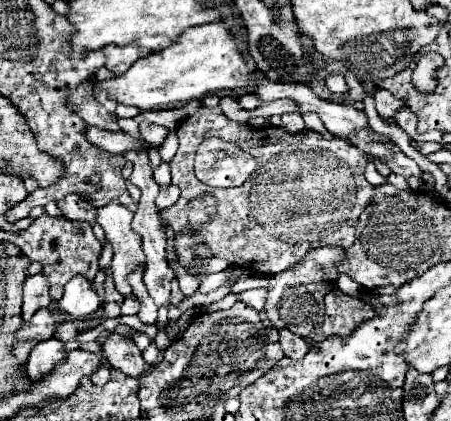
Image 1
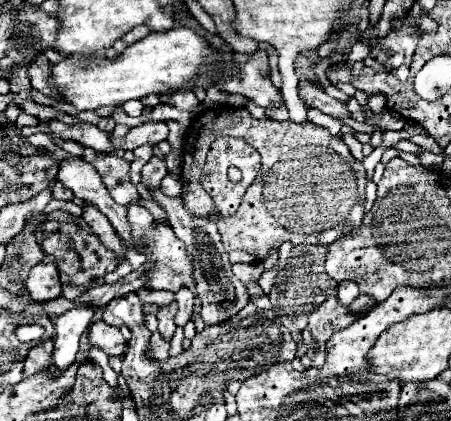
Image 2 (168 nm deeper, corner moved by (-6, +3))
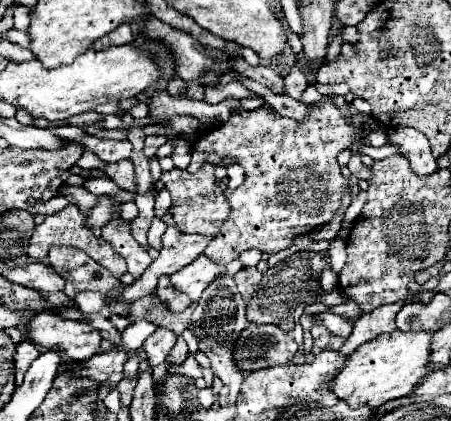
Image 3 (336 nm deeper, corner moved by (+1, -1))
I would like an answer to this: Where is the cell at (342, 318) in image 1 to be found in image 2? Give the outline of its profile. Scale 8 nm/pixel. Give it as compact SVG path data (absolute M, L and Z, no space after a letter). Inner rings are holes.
M338 296L328 298L308 320L312 340L322 348L334 332L350 326L356 318L358 318L358 314L350 312L350 308L344 306L338 300Z

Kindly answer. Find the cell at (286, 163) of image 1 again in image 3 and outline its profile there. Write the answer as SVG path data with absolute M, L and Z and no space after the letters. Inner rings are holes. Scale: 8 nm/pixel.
M321 100L309 106L303 120L273 114L269 106L261 106L253 112L235 110L223 126L203 132L193 146L188 172L197 172L204 159L216 153L243 166L247 174L241 186L225 192L231 208L229 220L205 254L221 264L237 260L241 252L251 248L277 254L289 248L297 236L325 226L339 210L341 194L347 186L337 154L359 140L361 136L349 126L333 100Z

